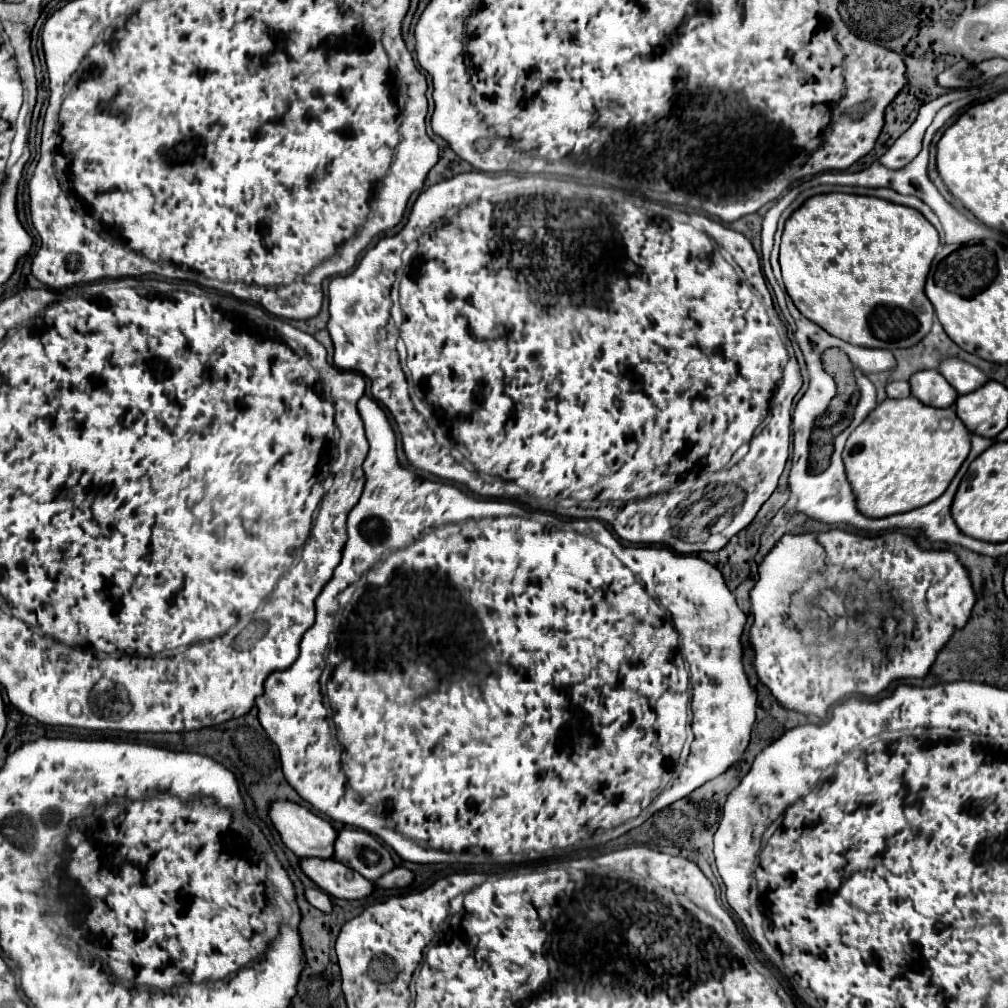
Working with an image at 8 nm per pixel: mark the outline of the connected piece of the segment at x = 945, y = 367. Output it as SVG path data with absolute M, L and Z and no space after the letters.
M946 358L942 360L938 372L952 384L952 388L958 392L958 396L978 390L978 386L984 386L988 382L986 374L978 370L976 366L958 360L958 358Z

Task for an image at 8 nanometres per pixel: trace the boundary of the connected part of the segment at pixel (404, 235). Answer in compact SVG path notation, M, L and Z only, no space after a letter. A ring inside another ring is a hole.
M472 166L472 170L471 170L471 172L466 172L466 174L458 174L458 176L454 176L454 178L450 178L450 180L442 180L442 182L438 182L438 184L434 184L434 186L430 186L430 188L428 188L428 190L424 190L424 192L422 192L422 194L420 194L420 196L418 196L418 200L416 200L416 202L414 202L414 206L412 206L412 212L410 212L410 218L408 218L408 222L406 222L406 226L404 226L404 228L402 228L402 230L400 230L400 232L398 232L398 234L394 234L394 236L392 236L392 238L390 238L390 236L384 236L384 238L382 238L382 240L378 240L378 244L376 244L376 246L374 246L374 248L370 248L370 250L368 250L368 252L366 252L366 254L364 254L364 258L362 258L362 260L360 260L360 262L358 262L358 266L356 266L356 268L354 268L354 270L352 270L352 272L348 272L348 274L344 274L344 276L336 276L336 278L334 278L334 280L332 280L332 282L330 282L330 286L328 286L328 292L330 292L330 322L328 322L328 332L330 332L330 336L332 336L332 342L334 342L334 364L340 364L340 368L342 368L342 370L354 370L354 372L360 372L360 374L364 374L364 376L368 376L368 378L370 378L370 382L372 382L372 396L374 396L374 398L376 398L376 400L378 400L378 402L382 402L382 404L384 404L384 406L386 406L386 408L388 408L388 410L390 410L390 414L392 414L392 416L394 416L394 420L396 420L396 422L398 422L398 430L400 430L400 434L402 434L402 446L404 446L404 452L406 452L406 456L408 456L408 460L410 460L410 464L412 464L412 466L414 466L414 468L420 468L420 470L426 470L426 472L430 472L430 474L434 474L434 476L438 476L438 478L442 478L442 480L452 480L452 482L458 482L458 484L464 484L464 486L468 486L468 488L470 488L470 490L472 490L472 492L476 492L476 494L480 494L480 496L490 496L490 498L512 498L512 500L516 500L516 502L522 502L522 504L528 504L528 506L530 506L530 508L534 508L534 510L544 510L544 512L556 512L556 514L560 514L560 516L568 516L568 518L596 518L596 520L602 520L602 522L608 522L608 524L610 524L610 526L612 526L612 528L614 528L614 532L616 532L616 534L618 534L618 536L620 536L620 538L622 538L622 540L628 540L628 542L634 542L634 544L662 544L662 546L666 546L666 548L672 548L672 550L676 550L676 552L682 552L682 554L692 554L692 552L702 552L702 550L706 550L706 552L714 552L714 550L720 550L720 548L722 548L722 546L726 546L726 542L728 542L728 540L730 540L730 538L732 538L732 536L734 536L734 534L738 534L738 532L740 532L740 530L742 530L742 528L746 528L746 526L748 526L748 524L750 524L750 522L752 522L752 520L754 520L754 516L756 516L756 512L758 512L758 510L760 510L760 506L762 506L762 504L764 504L764 502L766 502L766 500L768 500L768 498L770 498L770 494L772 494L772 492L774 492L774 490L776 490L776 486L778 486L778 478L780 478L780 474L782 474L782 470L784 470L784 464L786 464L786 460L788 460L788 450L790 450L790 422L792 422L792 405L793 405L793 402L792 402L792 401L793 401L793 399L794 399L794 397L795 397L795 396L796 396L796 394L797 394L797 393L798 393L798 391L799 391L799 389L800 389L800 385L801 385L801 376L800 376L800 370L799 370L799 366L798 366L798 363L797 363L797 361L796 361L796 359L795 359L795 357L794 357L794 355L793 355L793 356L792 356L792 357L791 357L791 358L790 358L790 360L789 360L789 361L788 361L788 352L786 352L786 346L784 346L784 345L792 345L792 343L791 343L791 341L790 341L790 340L789 340L789 338L788 338L788 335L787 335L787 329L786 329L786 327L785 327L785 326L784 326L784 324L783 324L783 323L782 323L782 321L781 321L781 320L780 320L780 319L779 319L779 317L778 317L778 315L777 315L777 313L776 313L776 310L775 310L775 308L774 308L774 306L772 306L772 298L771 298L771 297L772 297L772 295L771 295L771 293L770 293L770 291L769 291L769 289L768 289L768 288L767 288L767 283L766 283L766 280L765 280L765 278L764 278L764 276L763 276L763 273L762 273L762 269L761 269L761 265L760 265L760 260L758 260L758 254L756 254L756 250L754 250L754 248L752 248L752 244L750 244L750 240L748 240L748 238L746 238L746 236L744 236L744 234L740 234L740 232L734 232L734 230L730 230L730 228L724 228L724 224L720 224L720 222L716 222L716 220L712 220L712 214L708 214L708 212L706 212L706 210L696 210L696 208L688 208L688 206L682 206L682 204L668 204L668 202L666 202L666 205L663 205L663 204L662 204L662 203L661 203L661 202L656 202L656 201L652 201L652 200L646 200L646 198L640 198L640 196L636 196L636 194L626 194L626 192L624 192L624 190L622 190L622 188L614 188L614 186L610 186L610 184L604 184L604 182L598 182L598 180L590 180L590 178L580 178L580 176L578 176L578 174L576 174L576 172L574 172L574 176L556 176L556 174L534 174L534 172L526 172L526 174L522 174L522 172L514 172L514 170L508 170L508 172L480 172L480 170L476 170L476 168L474 168L474 166ZM413 258L414 258L414 259L415 259L415 258L416 258L416 260L414 260L414 264L412 264L412 270L408 270L408 274L404 274L404 278L402 278L402 282L400 282L400 279L401 279L401 276L402 276L402 275L403 275L403 271L402 271L402 270L401 270L401 269L400 269L400 270L399 270L399 271L398 271L398 268L400 268L400 264L403 264L403 263L404 263L404 262L403 262L403 259L413 259ZM399 282L400 282L400 306L402 306L402 312L404 312L404 316L406 316L406 320L404 320L404 324L402 324L402 326L400 326L400 338L402 338L402 340L404 340L404 344L406 344L406 350L408 350L408 368L410 368L410 374L412 374L412 378L414 378L414 380L420 380L420 388L424 388L424 392L426 392L426 398L428 398L428 400L430 400L430 402L432 402L432 408L434 408L434 414L436 414L436 418L438 418L438 422L440 422L440 426L442 426L442 428L444 428L444 430L446 430L446 434L448 434L448 436L450 436L450 438L452 438L452 440L454 440L454 446L456 446L456 450L458 450L458 452L460 452L460 454L462 454L462 456L464 456L464 460L470 460L470 462L472 462L472 464L474 464L474 466L476 466L476 470L478 470L478 472L486 472L486 474L492 474L492 476L498 476L498 478L496 478L496 480L492 480L492 482L486 482L486 480L482 480L482 478L480 478L480 474L478 474L478 472L474 472L474 470L468 470L468 468L466 468L466 466L464 466L464 460L456 460L456 458L454 458L454 456L452 456L452 450L450 450L450 448L448 448L448 446L442 446L442 444L438 444L438 440L436 440L436 438L434 438L434 432L432 432L432 430L430 430L430 426L428 426L428 424L426 424L426 420L424 420L424 418L422 418L422 414L420 414L420 412L418 412L418 410L416 410L416 408L414 408L414 404L412 404L412 400L410 400L410 394L408 394L408 386L406 386L406 376L404 376L404 372L402 372L402 368L400 368L400 362L398 362L398 352L396 352L396 340L398 340L398 328L396 328L396 324L394 324L394 320L392 320L392 316L390 316L390 306L392 306L392 300L390 300L390 290L392 290L392 291L393 291L393 290L394 290L394 289L397 289L397 290L398 290L398 287L399 287ZM746 442L750 442L750 452L748 452L748 454L746 454L746 456L744 456L744 458L742 458L742 460L740 460L740 462L738 462L738 464L734 464L734 466L732 466L732 468L730 468L730 486L706 486L706 490L698 490L698 494L700 494L700 496L698 496L698 498L700 498L700 502L702 502L702 508L700 508L700 510L696 510L696 508L694 508L694 510L686 510L686 508L680 508L680 502L682 502L682 500L684 500L684 496L676 496L676 492L668 492L668 491L669 491L669 490L672 490L672 488L674 488L674 486L676 486L676 484L678 484L678 482L680 482L680 480L684 480L684 474L690 474L690 472L698 472L698 470L706 470L706 468L708 468L708 470L712 470L712 471L713 471L713 472L716 472L716 471L719 471L719 470L722 470L722 468L724 468L724 466L726 466L726 464L728 464L728 460L730 460L730 456L732 456L732 454L734 454L734 452L736 452L736 448L738 448L738 446L742 446L742 444L746 444Z

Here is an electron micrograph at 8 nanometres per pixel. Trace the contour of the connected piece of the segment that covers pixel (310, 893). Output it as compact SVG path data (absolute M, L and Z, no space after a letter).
M308 888L308 890L304 892L304 896L306 896L306 900L308 900L314 908L318 908L318 910L322 910L322 912L326 912L326 914L332 912L332 902L330 902L330 898L328 898L326 892L316 890L316 888Z

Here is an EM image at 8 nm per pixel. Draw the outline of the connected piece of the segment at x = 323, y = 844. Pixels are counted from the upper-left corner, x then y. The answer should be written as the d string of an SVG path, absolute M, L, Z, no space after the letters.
M274 800L270 802L270 810L268 816L274 824L274 828L278 830L282 842L300 858L308 858L308 856L318 856L318 858L332 858L334 856L334 840L336 840L336 830L332 828L330 822L326 822L324 818L316 816L314 812L310 812L308 808L290 802L290 800Z

